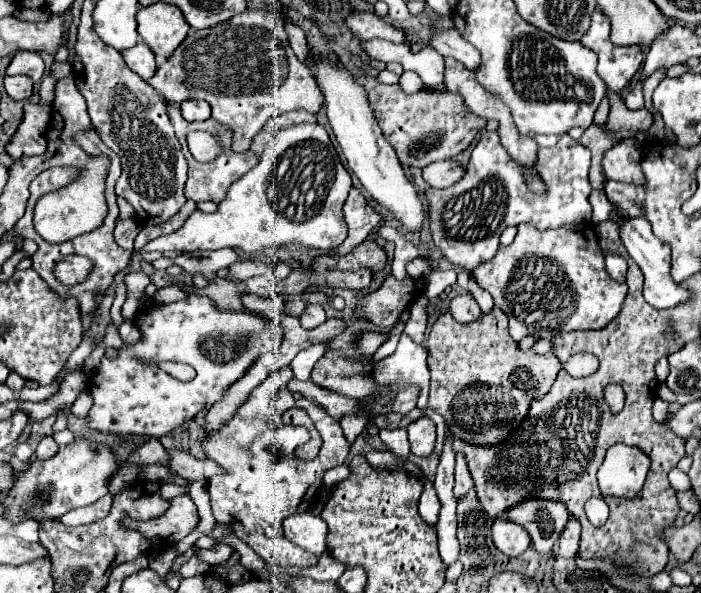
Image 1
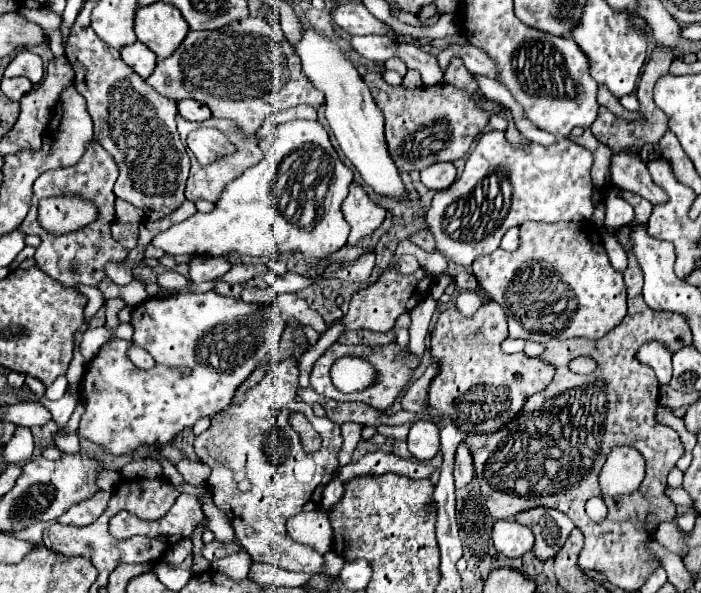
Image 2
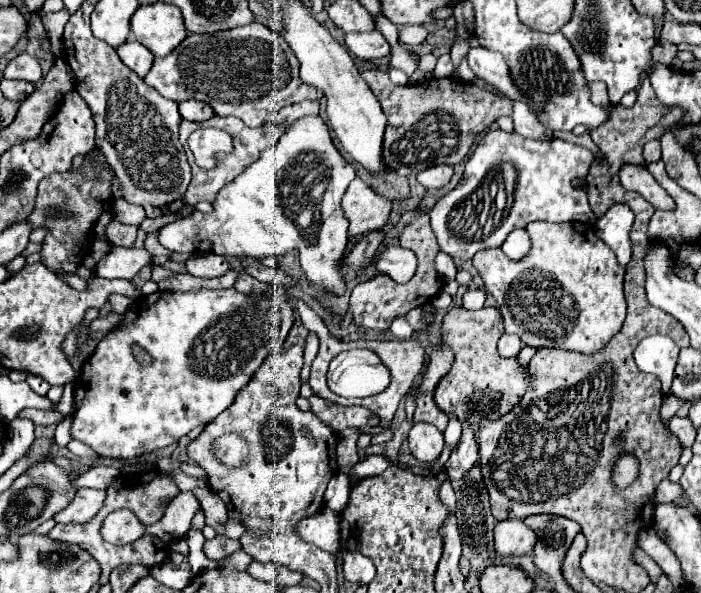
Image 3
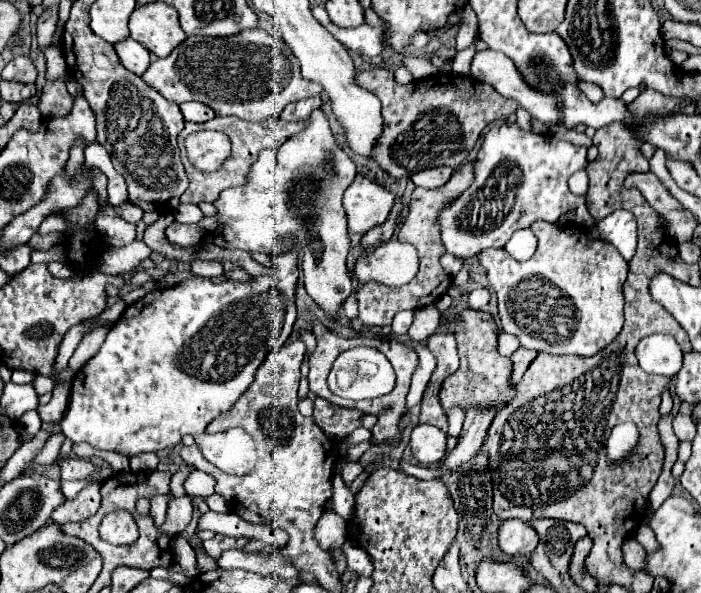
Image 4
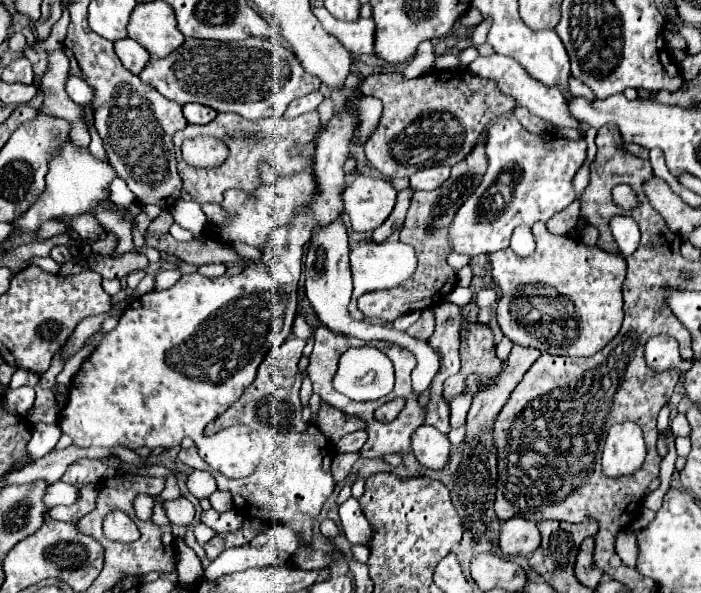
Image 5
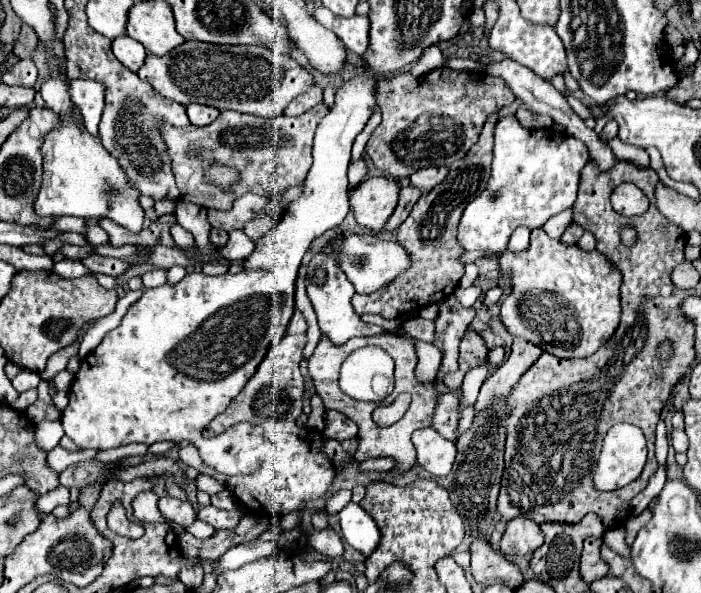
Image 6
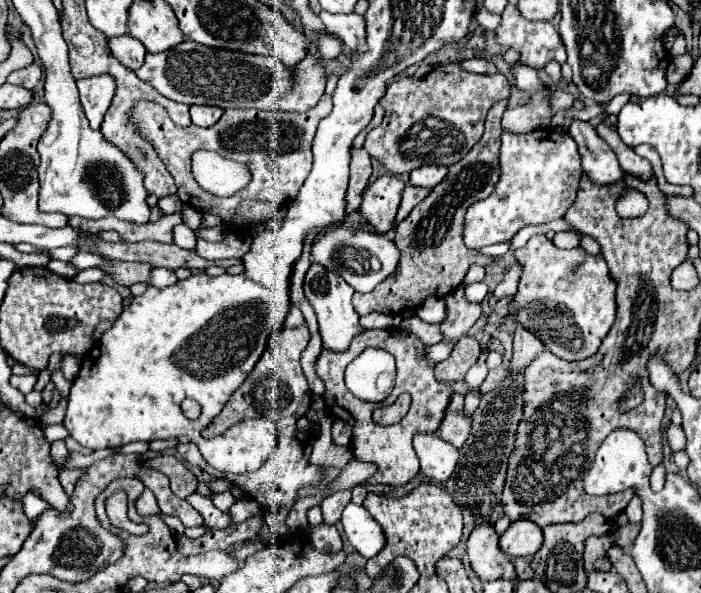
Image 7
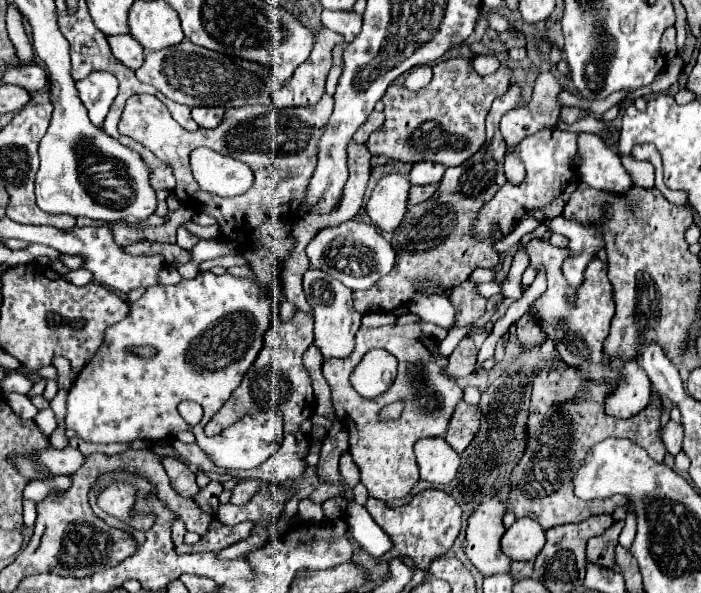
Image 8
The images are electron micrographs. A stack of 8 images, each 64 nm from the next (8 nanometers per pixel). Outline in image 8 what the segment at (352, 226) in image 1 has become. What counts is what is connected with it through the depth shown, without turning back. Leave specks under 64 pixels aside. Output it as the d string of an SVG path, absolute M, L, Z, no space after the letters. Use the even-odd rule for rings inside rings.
M386 174L366 202L366 214L380 232L392 232L406 214L410 182L400 174Z

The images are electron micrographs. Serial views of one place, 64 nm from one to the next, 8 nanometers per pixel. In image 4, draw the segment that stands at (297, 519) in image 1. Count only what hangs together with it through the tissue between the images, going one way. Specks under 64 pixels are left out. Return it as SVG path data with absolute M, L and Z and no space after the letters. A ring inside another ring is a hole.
M324 510L318 524L314 524L314 538L324 550L336 550L346 540L346 520L334 510Z

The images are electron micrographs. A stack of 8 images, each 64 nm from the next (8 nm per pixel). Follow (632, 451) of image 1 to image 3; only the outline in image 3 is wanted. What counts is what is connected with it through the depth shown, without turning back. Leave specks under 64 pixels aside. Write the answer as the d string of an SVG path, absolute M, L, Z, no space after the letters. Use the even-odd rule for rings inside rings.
M622 452L612 468L612 486L614 488L628 488L632 482L636 482L638 476L638 464L636 456L630 452Z

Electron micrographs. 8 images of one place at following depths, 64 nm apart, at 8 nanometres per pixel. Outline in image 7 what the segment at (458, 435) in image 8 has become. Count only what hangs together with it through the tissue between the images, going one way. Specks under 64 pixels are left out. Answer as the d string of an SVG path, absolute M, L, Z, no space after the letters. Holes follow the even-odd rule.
M452 394L452 400L448 402L448 412L444 412L444 420L440 422L440 428L436 432L442 440L454 444L456 448L460 448L466 436L470 434L470 418L464 420L462 406L464 406L464 396Z

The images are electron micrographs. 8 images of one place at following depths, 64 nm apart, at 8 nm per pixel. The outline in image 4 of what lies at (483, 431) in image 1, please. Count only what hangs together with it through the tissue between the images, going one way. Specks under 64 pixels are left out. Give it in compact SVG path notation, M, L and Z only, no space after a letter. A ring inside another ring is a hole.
M462 310L456 320L454 338L460 354L460 368L442 382L440 404L444 410L450 406L466 408L502 408L516 398L516 386L512 384L512 360L504 358L496 350L498 326L494 316L484 310Z

